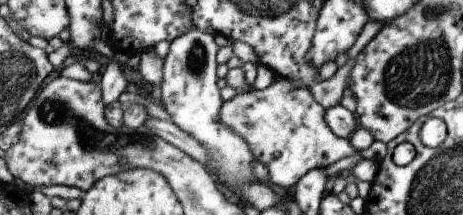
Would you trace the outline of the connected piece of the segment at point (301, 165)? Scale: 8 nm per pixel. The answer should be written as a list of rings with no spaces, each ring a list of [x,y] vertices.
[[[279,78],[274,81],[267,89],[251,89],[242,93],[236,93],[228,101],[224,101],[219,108],[220,125],[229,128],[236,133],[248,145],[248,150],[253,158],[264,164],[268,171],[268,176],[272,184],[284,186],[291,191],[292,187],[298,182],[301,176],[304,176],[309,170],[322,167],[325,168],[337,160],[348,155],[358,154],[363,159],[371,159],[380,162],[387,153],[387,146],[384,142],[373,140],[372,144],[366,150],[353,150],[346,139],[335,137],[326,126],[323,119],[323,112],[326,108],[320,106],[311,95],[307,87],[297,87],[288,79]]]

